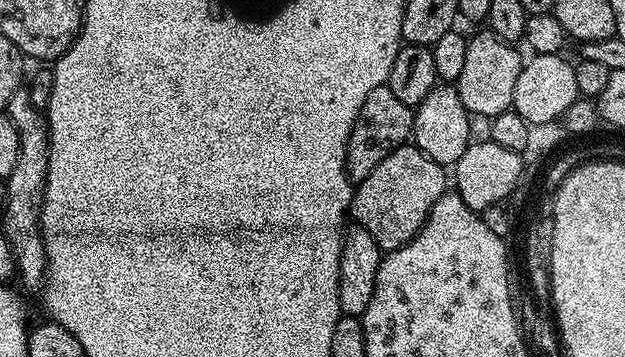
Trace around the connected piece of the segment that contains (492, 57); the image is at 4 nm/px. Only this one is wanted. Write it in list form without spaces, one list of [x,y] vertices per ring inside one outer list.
[[[491,31],[483,32],[468,37],[462,75],[458,75],[454,87],[462,99],[462,107],[466,107],[468,114],[491,119],[512,108],[514,83],[518,83],[522,56],[520,57],[515,44],[503,41]]]

